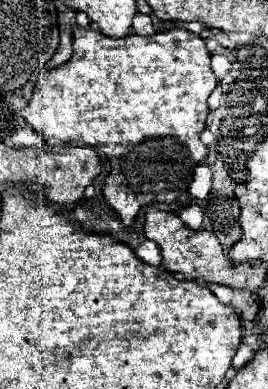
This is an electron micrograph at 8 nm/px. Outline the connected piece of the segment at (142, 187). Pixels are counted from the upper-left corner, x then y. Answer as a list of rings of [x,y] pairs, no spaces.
[[[74,29],[74,55],[68,63],[52,69],[46,73],[46,77],[38,83],[30,103],[24,107],[22,117],[34,127],[34,131],[46,141],[46,145],[58,145],[58,143],[84,143],[84,145],[92,145],[100,155],[106,155],[108,163],[110,163],[110,175],[106,177],[106,185],[104,185],[104,197],[108,201],[108,205],[120,215],[122,223],[126,227],[130,227],[138,215],[138,211],[146,205],[156,205],[156,203],[172,203],[178,201],[180,197],[188,195],[188,185],[192,181],[194,169],[208,157],[208,149],[200,143],[200,133],[204,131],[204,123],[206,123],[206,115],[208,115],[208,97],[216,87],[216,77],[210,69],[210,53],[206,51],[204,39],[188,33],[186,29],[170,29],[164,33],[156,33],[154,37],[138,37],[138,35],[128,35],[120,41],[110,39],[106,35],[102,35],[100,31],[94,29]]]

